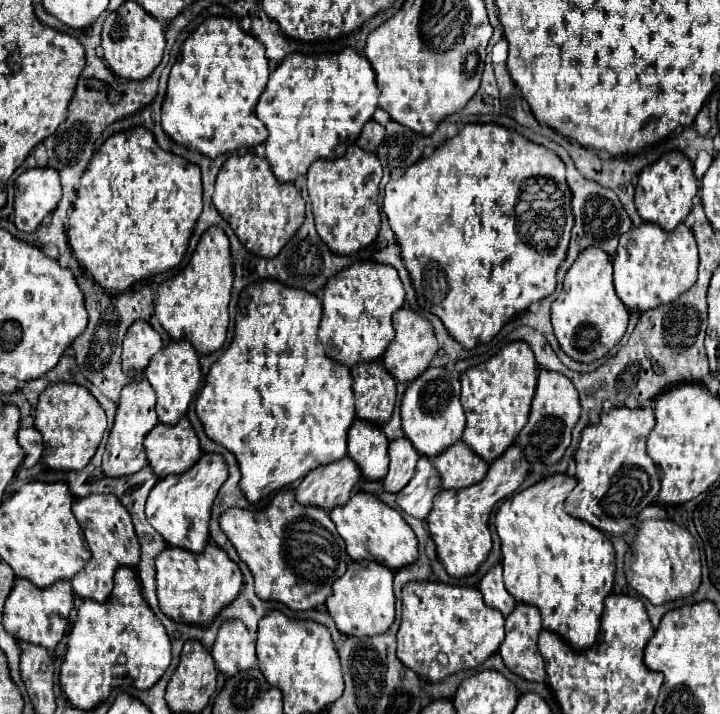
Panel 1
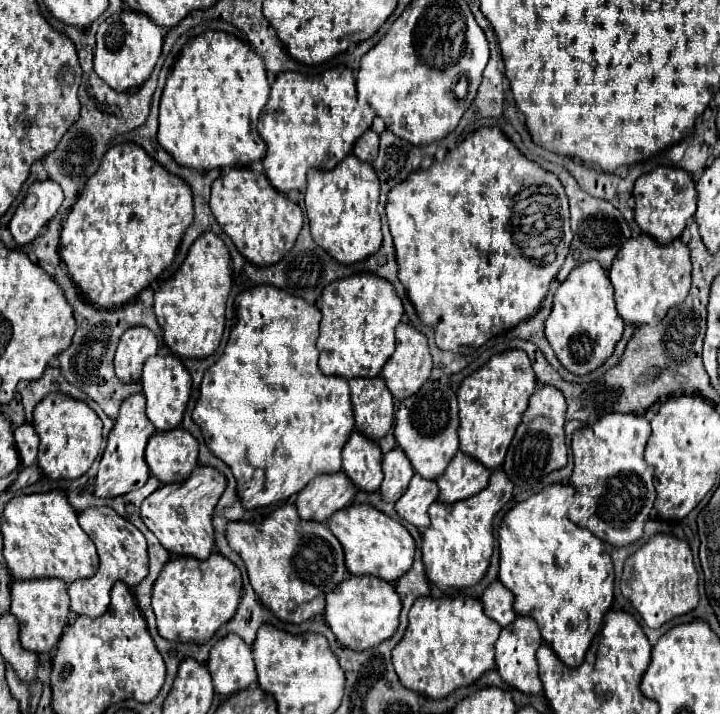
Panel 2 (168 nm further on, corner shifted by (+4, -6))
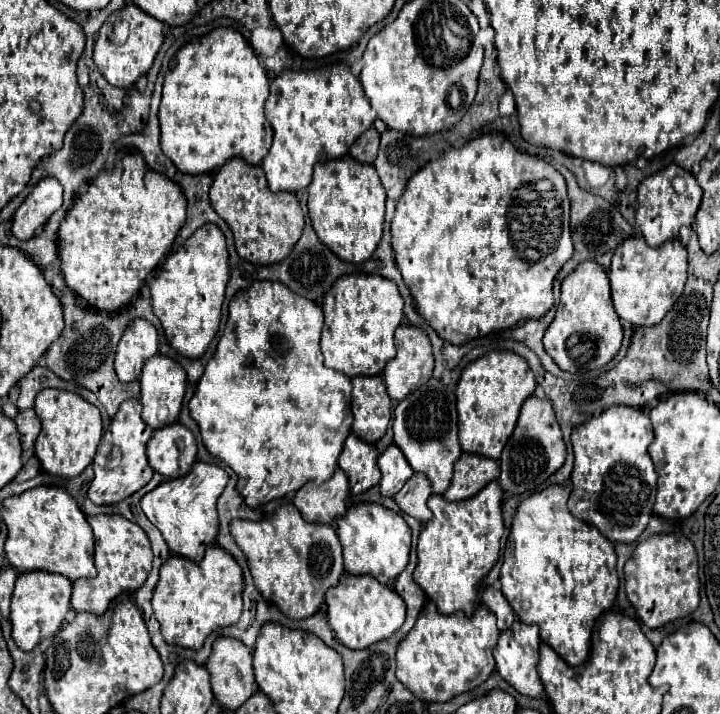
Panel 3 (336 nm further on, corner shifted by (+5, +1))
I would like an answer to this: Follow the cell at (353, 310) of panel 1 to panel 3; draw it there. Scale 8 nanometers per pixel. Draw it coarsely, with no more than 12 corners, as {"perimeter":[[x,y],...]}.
{"perimeter":[[350,274],[324,296],[324,364],[378,376],[396,356],[402,296]]}

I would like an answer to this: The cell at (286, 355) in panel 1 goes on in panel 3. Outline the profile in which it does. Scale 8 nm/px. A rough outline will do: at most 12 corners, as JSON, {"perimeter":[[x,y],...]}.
{"perimeter":[[232,298],[188,404],[250,508],[322,484],[352,428],[324,314]]}

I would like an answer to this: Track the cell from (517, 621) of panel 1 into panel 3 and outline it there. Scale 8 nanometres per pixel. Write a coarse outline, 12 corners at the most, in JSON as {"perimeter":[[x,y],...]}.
{"perimeter":[[520,620],[494,648],[500,676],[528,698],[544,696],[540,636]]}

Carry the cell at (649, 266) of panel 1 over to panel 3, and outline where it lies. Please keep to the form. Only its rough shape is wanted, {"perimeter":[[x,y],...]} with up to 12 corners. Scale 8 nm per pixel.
{"perimeter":[[626,238],[610,266],[612,302],[656,326],[682,294],[688,252]]}

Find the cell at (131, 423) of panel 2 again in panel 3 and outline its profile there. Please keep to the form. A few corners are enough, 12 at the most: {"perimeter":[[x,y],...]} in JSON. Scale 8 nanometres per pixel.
{"perimeter":[[126,400],[94,456],[88,498],[116,504],[144,488],[152,428]]}

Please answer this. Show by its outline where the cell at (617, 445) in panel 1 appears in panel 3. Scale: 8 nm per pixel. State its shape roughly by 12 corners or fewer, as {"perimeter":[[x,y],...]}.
{"perimeter":[[610,406],[572,430],[568,502],[636,542],[656,500],[650,418]]}

